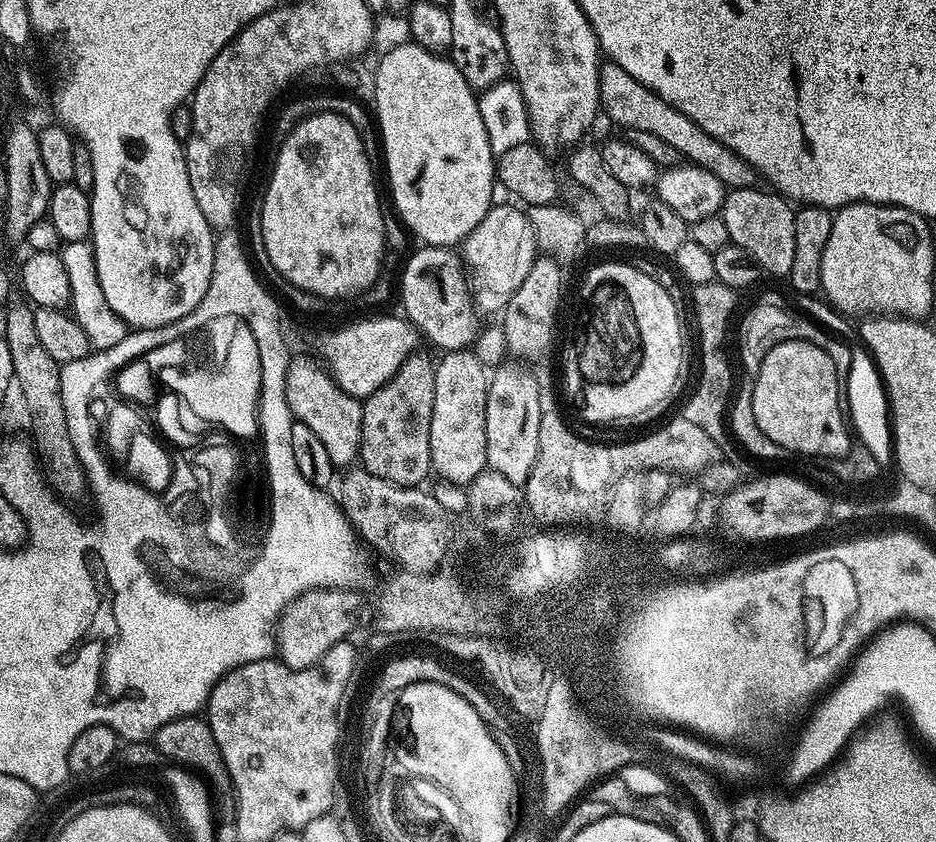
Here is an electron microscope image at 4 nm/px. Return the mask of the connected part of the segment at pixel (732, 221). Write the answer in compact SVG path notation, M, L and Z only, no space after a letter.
M760 186L731 189L724 197L722 215L726 222L726 230L730 230L731 243L737 244L742 250L750 253L767 275L769 272L772 276L787 278L790 274L790 266L794 266L794 218L796 212L785 197L775 191L767 191L763 192Z

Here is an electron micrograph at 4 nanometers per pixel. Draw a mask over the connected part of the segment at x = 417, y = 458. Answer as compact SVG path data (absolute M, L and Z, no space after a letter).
M413 354L401 368L374 394L366 397L362 404L362 438L360 439L359 463L370 474L403 488L423 485L424 475L429 475L430 418L434 410L434 367L433 357Z

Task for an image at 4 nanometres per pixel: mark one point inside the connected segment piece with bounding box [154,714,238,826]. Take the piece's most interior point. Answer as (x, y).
(189, 742)

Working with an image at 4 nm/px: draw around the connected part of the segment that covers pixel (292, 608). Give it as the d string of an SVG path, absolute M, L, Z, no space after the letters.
M316 588L313 592L307 592L289 605L288 611L280 618L280 623L275 631L276 646L279 659L286 666L294 670L303 668L315 668L321 658L327 654L340 640L348 640L355 628L351 625L351 609L349 602L349 591L343 588Z

